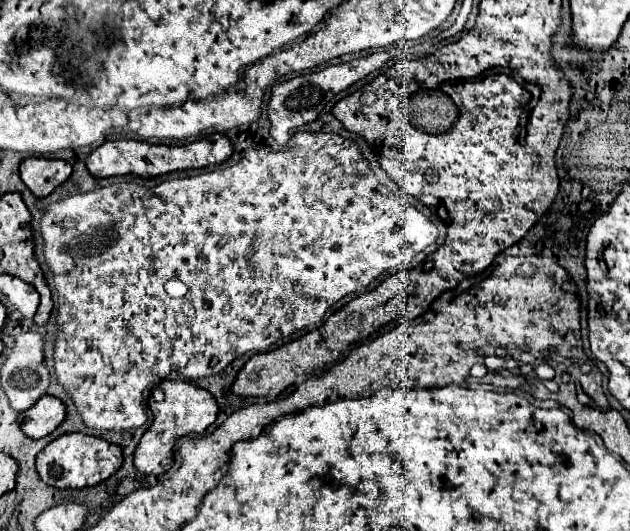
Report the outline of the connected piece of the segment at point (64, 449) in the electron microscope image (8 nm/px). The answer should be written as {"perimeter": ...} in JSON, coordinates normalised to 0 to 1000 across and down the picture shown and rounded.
{"perimeter":[[[105,815],[76,834],[57,861],[57,887],[63,902],[89,921],[133,921],[146,917],[178,891],[184,891],[194,876],[194,846],[181,834],[171,834],[159,823],[133,819],[133,815]]]}

